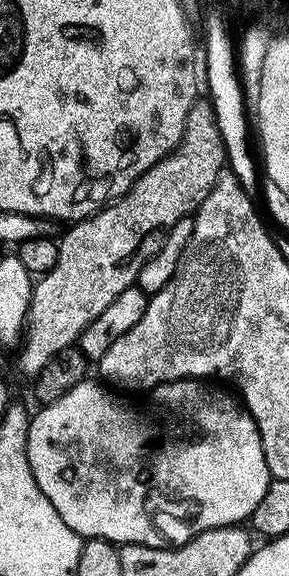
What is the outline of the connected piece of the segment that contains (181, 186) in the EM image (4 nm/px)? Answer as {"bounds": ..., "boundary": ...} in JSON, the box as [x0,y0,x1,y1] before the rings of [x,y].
{"bounds":[19,100,228,379],"boundary":[[[197,100],[196,106],[190,111],[190,119],[186,119],[186,131],[180,146],[163,157],[145,177],[138,178],[126,196],[111,202],[93,217],[75,222],[69,228],[72,230],[64,238],[59,238],[58,267],[43,274],[32,290],[32,306],[29,308],[26,332],[19,350],[20,369],[28,379],[34,379],[46,371],[46,363],[54,360],[59,353],[73,348],[86,327],[90,327],[90,323],[94,323],[94,319],[98,319],[98,315],[102,315],[102,311],[106,311],[106,307],[110,307],[118,295],[127,289],[137,288],[146,263],[150,263],[162,251],[174,227],[178,227],[182,219],[192,217],[202,207],[202,203],[210,199],[210,191],[214,191],[228,164],[228,151],[222,131],[219,130],[216,112],[207,100]]]}

